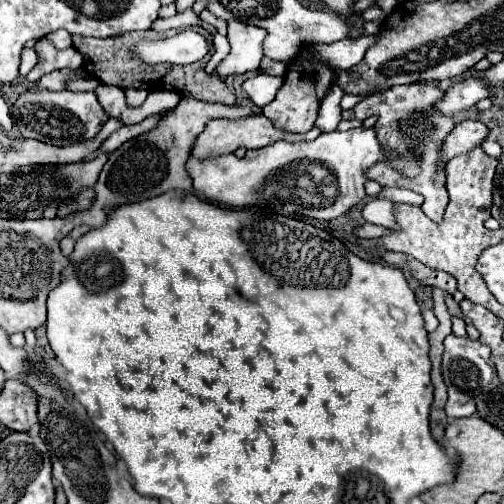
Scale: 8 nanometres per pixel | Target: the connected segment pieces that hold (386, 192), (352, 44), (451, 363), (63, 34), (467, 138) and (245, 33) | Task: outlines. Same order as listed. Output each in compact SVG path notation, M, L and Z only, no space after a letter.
M397 187L383 188L377 198L389 199L395 203L414 204L414 206L420 206L423 202L423 196L415 193L414 198L413 191Z
M362 36L362 38L340 40L334 44L318 44L318 48L314 48L314 56L330 64L332 68L350 70L362 60L364 52L376 44L376 40L378 36Z
M446 336L442 354L442 378L448 386L448 402L444 406L450 420L466 418L476 412L476 402L484 398L484 390L498 384L494 364L490 364L490 348L480 340L470 340L468 336Z
M56 30L56 32L50 32L46 36L56 48L70 48L72 46L72 40L70 40L70 34L66 30Z
M466 120L454 126L454 130L444 138L440 148L440 162L448 162L452 156L470 152L474 146L482 144L488 136L488 128L482 122Z
M238 20L228 22L228 42L230 54L218 64L216 74L226 78L230 74L244 74L250 70L258 70L260 60L264 58L262 42L266 38L266 30L250 24L242 24Z

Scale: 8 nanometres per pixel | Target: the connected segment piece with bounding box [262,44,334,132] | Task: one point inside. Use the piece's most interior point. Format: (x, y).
(306, 83)

